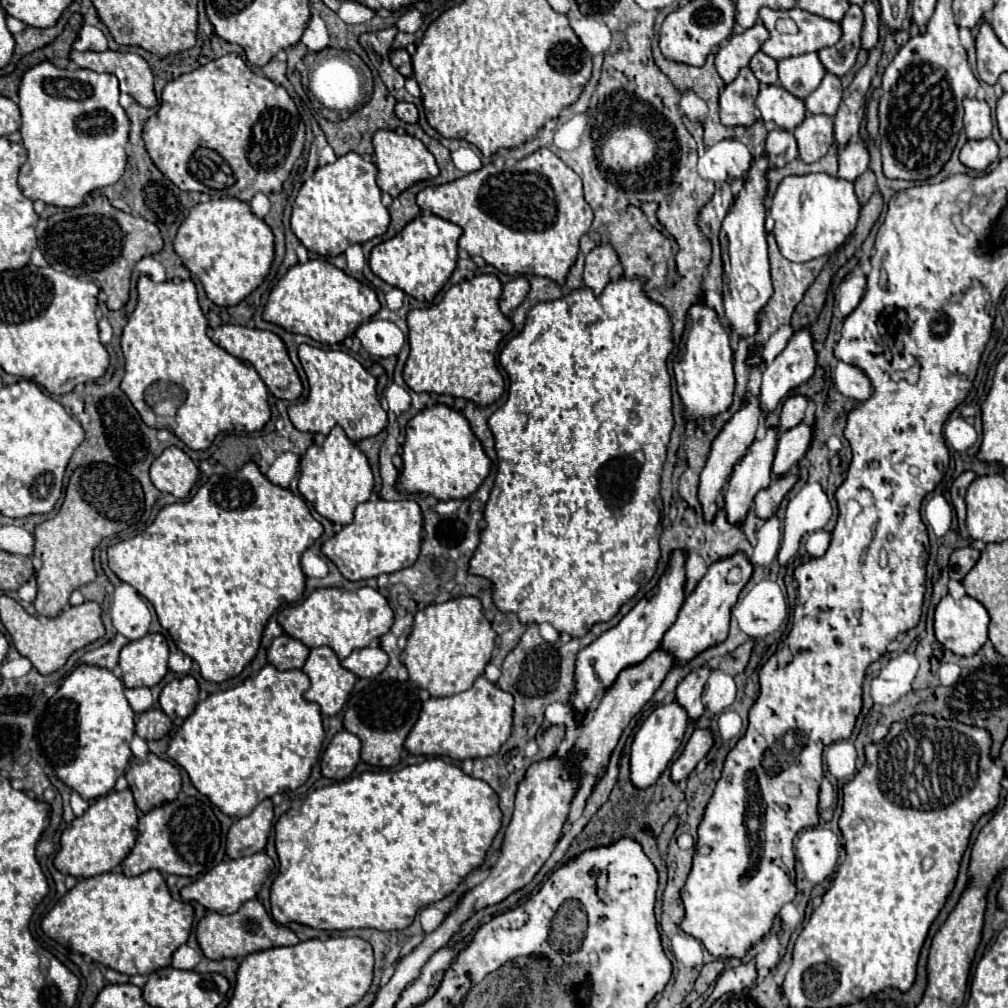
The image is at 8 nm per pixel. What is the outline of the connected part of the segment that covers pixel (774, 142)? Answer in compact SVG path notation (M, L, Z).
M774 128L768 136L766 136L766 156L772 168L784 168L788 162L798 158L798 146L796 146L796 138L792 136L792 132L788 130L778 130Z

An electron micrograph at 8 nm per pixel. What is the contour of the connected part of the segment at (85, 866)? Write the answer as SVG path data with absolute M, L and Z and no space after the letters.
M130 790L110 792L104 798L92 802L92 806L80 816L60 836L60 850L54 858L54 866L62 874L72 874L76 878L92 878L114 870L134 848L136 842L136 802Z

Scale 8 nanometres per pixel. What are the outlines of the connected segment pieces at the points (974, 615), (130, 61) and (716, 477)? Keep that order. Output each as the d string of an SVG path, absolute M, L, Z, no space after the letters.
M948 594L936 606L936 618L934 618L936 638L944 648L952 650L958 656L974 656L984 646L984 642L988 640L988 624L990 624L990 616L986 608L972 596L954 600Z
M70 52L70 60L80 68L94 72L108 72L120 80L120 90L134 96L144 108L158 104L154 94L154 76L148 62L132 52Z
M750 398L748 404L744 404L730 422L726 422L724 430L716 436L716 440L712 442L712 452L708 456L708 462L702 470L700 476L700 486L698 486L698 500L702 504L702 512L704 512L704 520L712 522L716 512L718 512L718 498L724 494L724 486L726 480L730 478L730 474L734 472L734 466L740 462L740 458L744 458L744 454L748 452L750 444L754 442L754 434L756 434L756 426L760 420L760 404L758 398Z

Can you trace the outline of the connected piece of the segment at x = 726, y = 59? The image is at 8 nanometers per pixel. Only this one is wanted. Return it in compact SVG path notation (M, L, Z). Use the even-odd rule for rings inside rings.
M758 22L744 34L734 34L732 38L728 38L716 54L716 70L720 78L726 84L730 84L738 76L738 72L744 66L748 66L750 58L760 50L760 46L768 40L768 36L770 34L764 28L764 24Z

